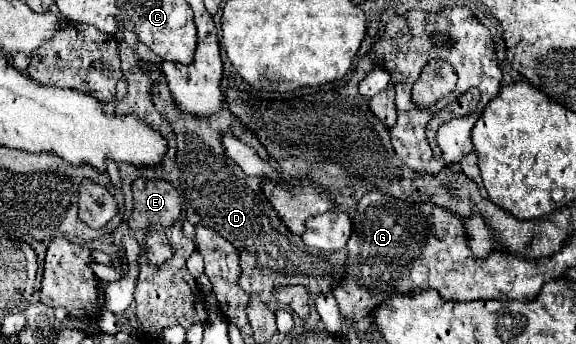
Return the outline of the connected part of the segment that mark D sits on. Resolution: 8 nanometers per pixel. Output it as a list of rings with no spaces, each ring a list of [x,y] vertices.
[[[164,80],[152,86],[152,96],[156,108],[176,132],[176,164],[180,168],[180,194],[186,204],[186,216],[194,226],[208,226],[238,248],[242,266],[242,290],[248,296],[258,296],[270,306],[270,310],[278,310],[278,304],[270,296],[274,286],[302,284],[310,292],[310,302],[314,302],[318,294],[330,294],[332,288],[336,288],[344,280],[348,250],[344,248],[340,252],[332,252],[332,258],[320,258],[318,250],[306,248],[304,240],[284,226],[268,198],[262,194],[260,184],[266,178],[244,174],[240,166],[236,166],[230,156],[226,156],[222,136],[230,132],[244,144],[252,146],[260,154],[260,158],[268,160],[268,154],[256,140],[256,136],[246,132],[242,124],[238,124],[238,120],[234,120],[234,116],[230,116],[230,112],[226,110],[214,114],[210,120],[180,112]]]

